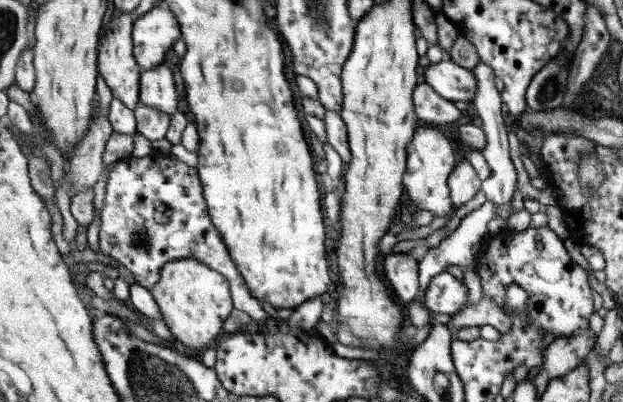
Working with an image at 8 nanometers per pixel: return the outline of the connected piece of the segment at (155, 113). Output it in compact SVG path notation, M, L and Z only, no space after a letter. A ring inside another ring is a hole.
M140 102L134 109L138 121L138 131L145 134L151 141L159 141L168 137L172 116L153 106L146 106Z

